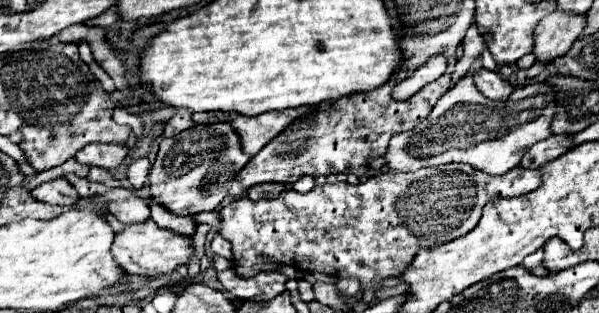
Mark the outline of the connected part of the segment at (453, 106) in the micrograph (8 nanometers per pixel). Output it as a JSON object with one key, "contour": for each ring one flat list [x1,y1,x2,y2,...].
{"contour":[[481,59,471,65,467,77,451,87,435,105,431,115,413,131,393,135,385,155,387,167,395,171,417,171,441,163,469,163,491,175,503,175,517,167,523,153,541,139,551,135,549,125,555,115,553,87,545,83,529,83,509,95,509,103,493,103,473,83,473,69,481,67]]}

